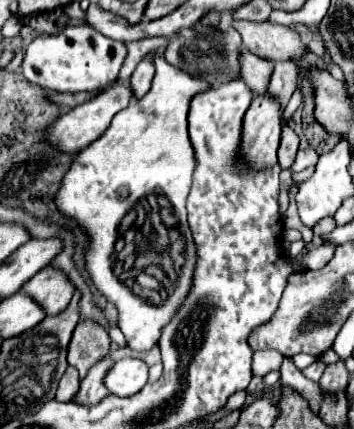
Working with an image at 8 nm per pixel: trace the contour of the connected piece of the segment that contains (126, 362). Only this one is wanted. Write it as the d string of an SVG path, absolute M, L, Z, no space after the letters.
M120 359L104 377L104 385L118 397L130 397L138 393L148 381L148 365L142 359Z

